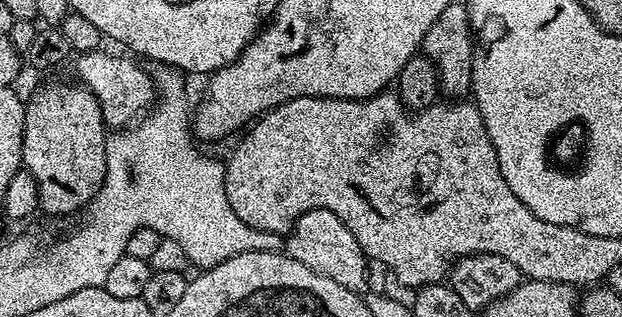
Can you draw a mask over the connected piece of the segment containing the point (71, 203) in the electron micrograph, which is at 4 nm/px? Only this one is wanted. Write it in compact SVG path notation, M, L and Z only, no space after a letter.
M79 82L72 84L48 84L31 97L27 97L24 113L26 130L22 142L23 167L36 179L40 195L39 211L52 216L68 216L88 207L96 197L106 174L106 125L98 98L87 86Z

